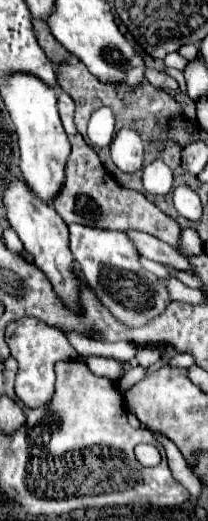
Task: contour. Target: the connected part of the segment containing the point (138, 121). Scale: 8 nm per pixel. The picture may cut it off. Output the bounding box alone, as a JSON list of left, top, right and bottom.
[33,18,181,148]

